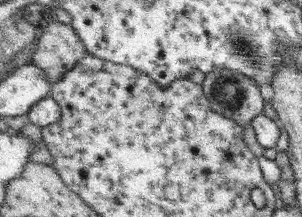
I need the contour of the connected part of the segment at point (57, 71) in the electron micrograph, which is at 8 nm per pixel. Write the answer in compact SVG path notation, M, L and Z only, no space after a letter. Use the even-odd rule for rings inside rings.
M53 22L39 37L41 42L33 56L33 65L41 68L52 84L59 82L77 63L90 55L72 24Z

